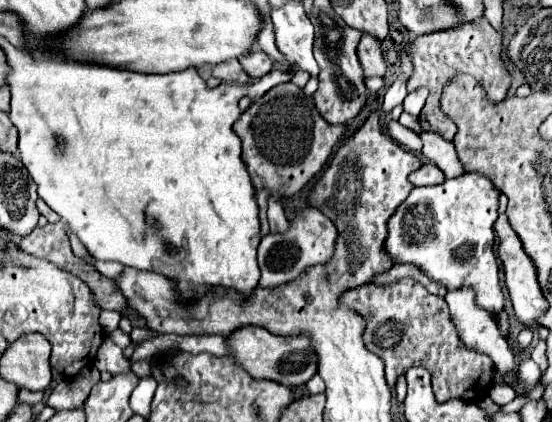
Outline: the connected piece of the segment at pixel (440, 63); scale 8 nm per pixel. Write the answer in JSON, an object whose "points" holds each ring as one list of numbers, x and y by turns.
{"points":[[484,18,470,22,470,24,454,26,454,28,442,30,442,32,432,32,432,34,416,38,412,62,414,62,414,74,408,80,408,90,412,92,414,88,420,88,420,86,426,86,430,90,424,110,420,112,420,124,424,130,440,132,444,138,450,138,450,140,456,134,456,124,446,114,442,114,438,98,440,98,442,86,448,82,448,78,452,74,456,74,456,72,472,74,484,86,490,102,504,100,508,94,508,88,512,84,512,76,502,58,502,38]]}

